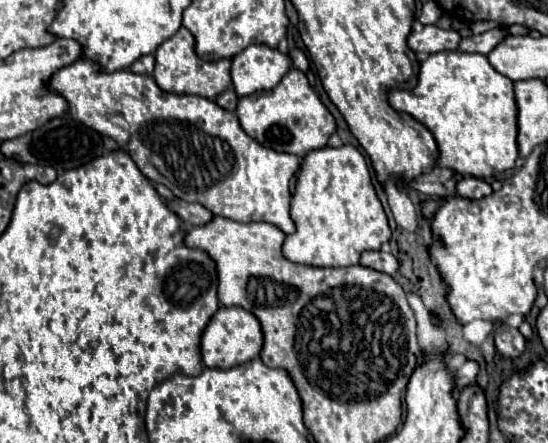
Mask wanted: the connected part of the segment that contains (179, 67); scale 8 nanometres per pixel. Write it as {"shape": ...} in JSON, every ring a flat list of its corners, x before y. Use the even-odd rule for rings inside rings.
{"shape":[[180,27,180,31,164,41,156,53,156,67,154,67,154,79,160,89,168,93,192,93,206,99,216,99,220,93,232,87,230,77,230,59,216,59,216,61,202,61,196,55,194,49,194,37,186,27]]}

